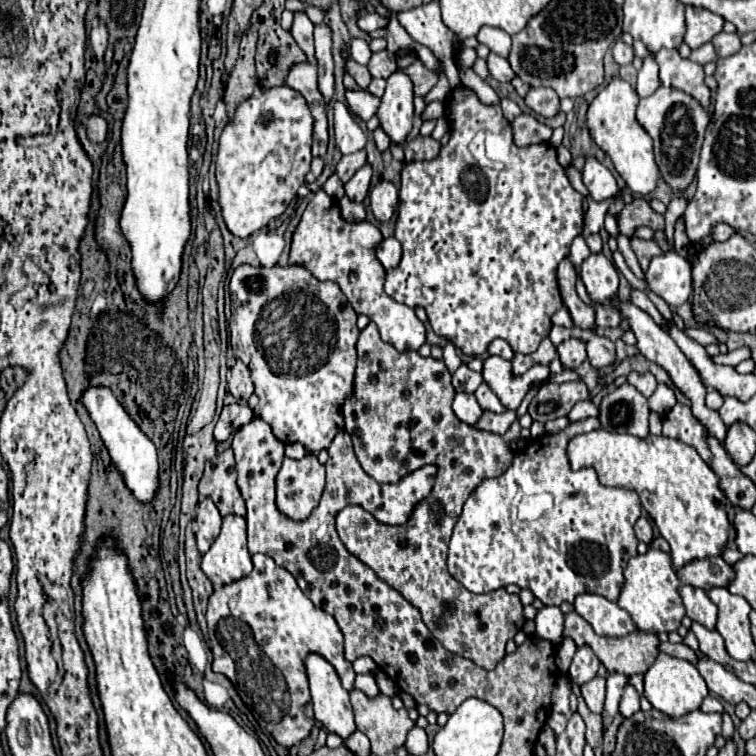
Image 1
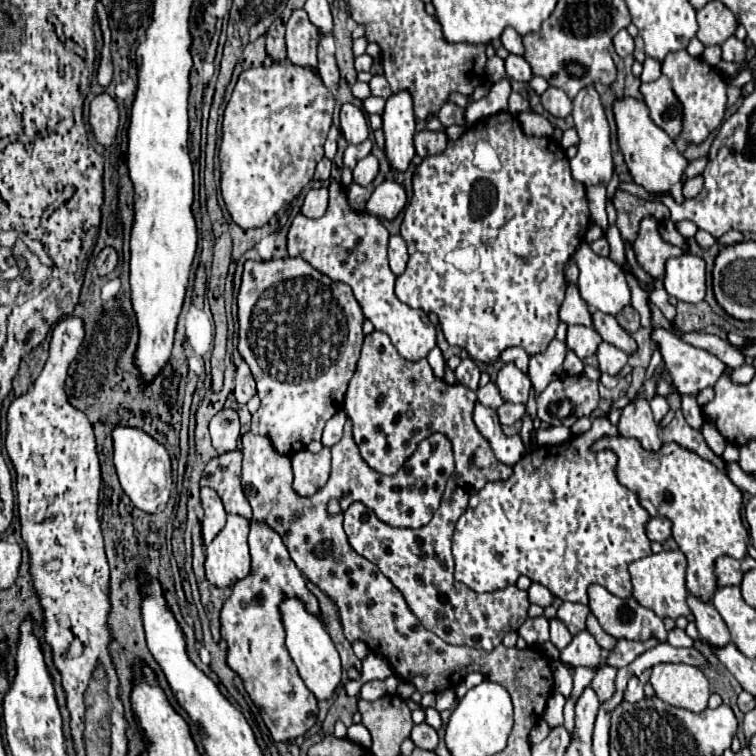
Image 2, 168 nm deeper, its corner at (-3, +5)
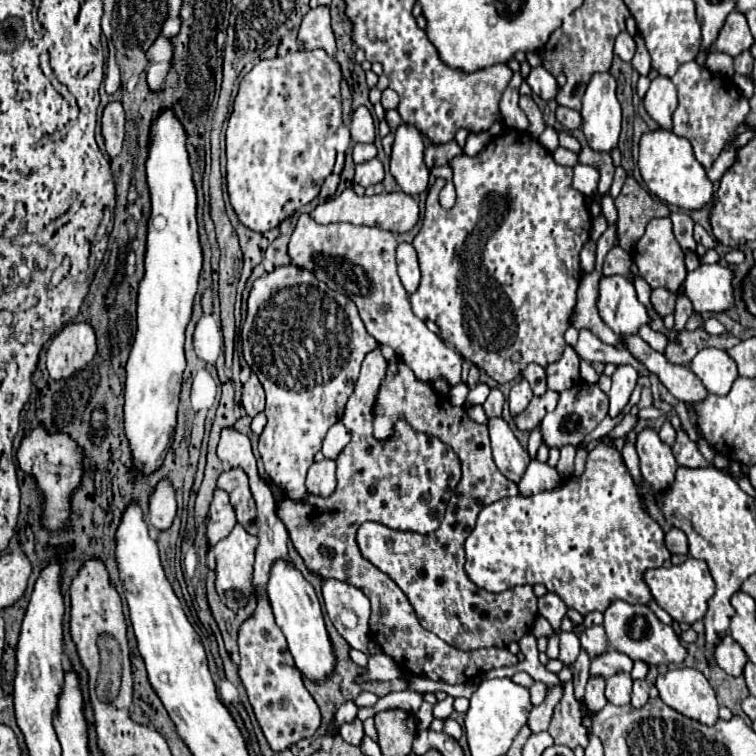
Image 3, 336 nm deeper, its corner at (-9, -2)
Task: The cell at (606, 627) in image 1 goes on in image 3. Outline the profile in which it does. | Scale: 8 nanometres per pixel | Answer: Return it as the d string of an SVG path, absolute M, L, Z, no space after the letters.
M623 600L613 602L605 612L603 622L609 638L609 646L617 652L629 656L631 660L641 660L649 666L669 666L669 664L681 664L687 656L687 650L681 646L679 636L675 630L667 624L663 624L647 606L643 604L629 604Z

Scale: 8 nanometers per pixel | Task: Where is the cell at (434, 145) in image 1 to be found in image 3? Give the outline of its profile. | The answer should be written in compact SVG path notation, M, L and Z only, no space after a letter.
M447 142L447 144L431 144L425 148L425 164L427 168L433 166L443 166L449 164L455 156L461 156L463 150L457 142Z

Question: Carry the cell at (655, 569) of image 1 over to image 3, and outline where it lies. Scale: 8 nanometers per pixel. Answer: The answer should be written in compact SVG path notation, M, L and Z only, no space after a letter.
M687 558L683 564L671 566L671 568L647 570L645 580L647 580L647 584L651 588L651 594L657 600L657 604L663 610L667 610L667 614L673 620L687 622L689 626L695 620L701 620L705 616L707 602L715 594L715 582L711 578L711 572L709 572L707 564L703 560L697 560L697 558Z

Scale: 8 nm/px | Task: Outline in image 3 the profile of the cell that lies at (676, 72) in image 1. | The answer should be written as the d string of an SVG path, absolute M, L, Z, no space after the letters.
M695 60L683 64L671 80L679 92L679 106L673 112L671 132L687 138L693 146L695 158L705 166L705 170L709 170L721 150L733 140L735 130L747 122L749 100L741 96L739 88L731 78L711 74Z

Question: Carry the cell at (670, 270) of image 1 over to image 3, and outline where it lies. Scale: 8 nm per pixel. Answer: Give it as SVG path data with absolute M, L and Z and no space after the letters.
M701 264L695 272L689 272L685 282L685 296L693 302L693 310L703 312L727 312L735 304L733 294L733 270L721 264Z

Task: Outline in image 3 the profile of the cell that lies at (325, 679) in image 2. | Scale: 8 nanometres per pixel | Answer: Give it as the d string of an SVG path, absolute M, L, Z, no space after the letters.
M277 558L273 562L271 572L269 572L269 582L267 582L267 596L269 596L269 604L273 608L275 622L287 638L295 666L309 680L325 682L329 670L333 670L333 666L337 664L337 658L335 658L329 634L325 630L317 594L315 594L313 586L303 578L301 570L295 568L291 558Z

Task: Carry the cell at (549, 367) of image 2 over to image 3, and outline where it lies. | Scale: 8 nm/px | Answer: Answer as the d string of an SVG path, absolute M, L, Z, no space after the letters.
M567 345L559 362L549 364L547 370L547 386L555 392L563 392L580 381L579 366L581 358L577 352Z

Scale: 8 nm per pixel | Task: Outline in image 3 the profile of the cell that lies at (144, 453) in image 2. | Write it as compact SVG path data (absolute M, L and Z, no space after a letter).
M161 480L149 500L149 524L157 530L167 530L173 524L175 512L177 512L175 490L169 484L169 480Z

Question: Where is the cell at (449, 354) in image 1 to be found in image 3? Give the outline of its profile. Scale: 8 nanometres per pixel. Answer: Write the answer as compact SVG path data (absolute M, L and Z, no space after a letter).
M465 382L457 384L455 388L451 388L449 402L451 402L453 406L463 406L463 402L465 402L465 398L467 398L467 392L469 392L469 388L467 388L467 384L465 384Z

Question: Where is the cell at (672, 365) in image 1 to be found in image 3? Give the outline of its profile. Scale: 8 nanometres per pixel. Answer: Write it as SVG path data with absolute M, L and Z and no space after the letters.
M703 348L689 366L709 394L727 394L739 376L735 360L719 348Z

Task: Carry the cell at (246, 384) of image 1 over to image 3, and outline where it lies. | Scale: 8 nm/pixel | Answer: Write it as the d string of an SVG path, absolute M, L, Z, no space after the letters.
M255 373L251 374L247 384L243 384L241 405L251 418L257 416L259 412L263 412L263 408L265 408L265 392Z

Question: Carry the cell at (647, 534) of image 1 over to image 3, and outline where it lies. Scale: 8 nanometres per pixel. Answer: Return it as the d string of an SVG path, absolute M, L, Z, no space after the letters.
M671 528L667 534L665 534L665 544L669 548L671 554L687 554L689 546L687 546L687 536L683 530L679 528Z

